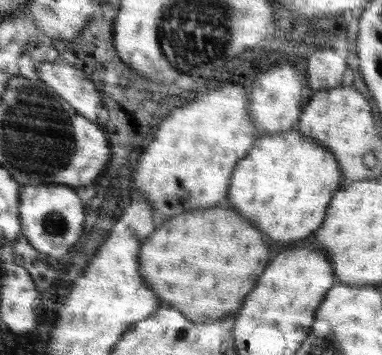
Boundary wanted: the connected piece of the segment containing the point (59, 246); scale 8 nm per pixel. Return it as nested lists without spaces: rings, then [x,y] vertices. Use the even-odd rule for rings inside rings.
[[[49,184],[46,186],[24,186],[20,203],[21,223],[29,245],[42,254],[61,259],[69,251],[69,247],[79,239],[83,233],[85,213],[83,203],[77,193],[63,184]]]

